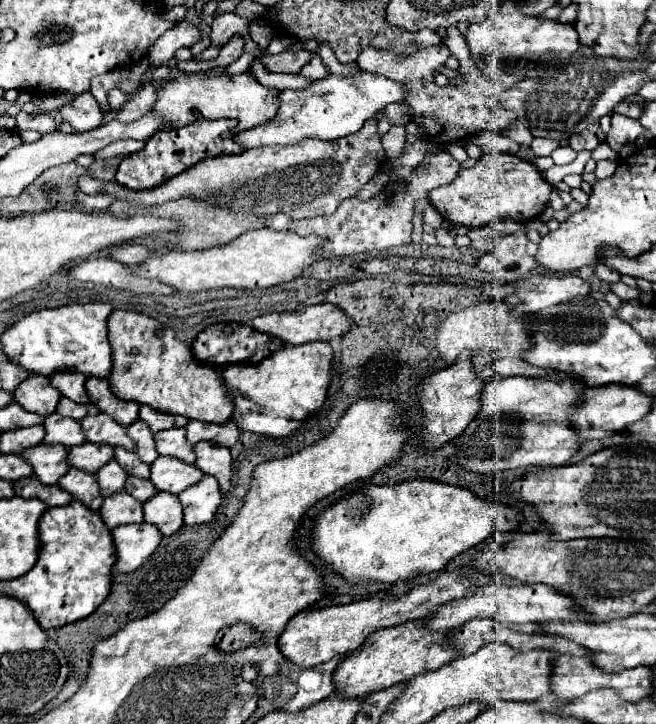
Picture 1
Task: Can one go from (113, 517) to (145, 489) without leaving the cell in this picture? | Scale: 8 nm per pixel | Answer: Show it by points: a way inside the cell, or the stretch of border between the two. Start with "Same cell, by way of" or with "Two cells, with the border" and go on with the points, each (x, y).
Two cells, with the border (125, 491), (130, 493), (132, 497), (135, 497), (136, 499), (138, 499), (138, 501), (141, 501), (143, 504)

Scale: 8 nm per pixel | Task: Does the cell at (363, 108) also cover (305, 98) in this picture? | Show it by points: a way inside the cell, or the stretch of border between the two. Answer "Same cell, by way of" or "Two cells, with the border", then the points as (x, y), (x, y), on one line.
Same cell, by way of (360, 102), (325, 118)

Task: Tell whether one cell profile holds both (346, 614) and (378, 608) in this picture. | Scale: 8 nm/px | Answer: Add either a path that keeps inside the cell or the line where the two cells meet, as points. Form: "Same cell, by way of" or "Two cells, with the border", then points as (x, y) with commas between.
Same cell, by way of (362, 607)

